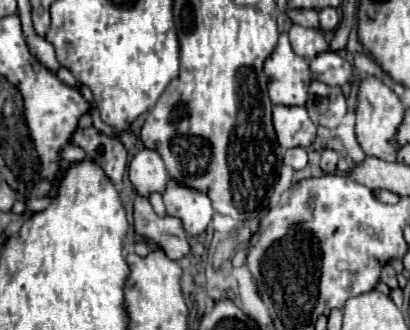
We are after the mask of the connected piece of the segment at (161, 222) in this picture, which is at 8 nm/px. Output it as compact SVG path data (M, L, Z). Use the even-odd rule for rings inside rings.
M143 196L135 198L135 232L161 246L171 260L181 260L191 250L181 220L173 216L157 216L149 200Z

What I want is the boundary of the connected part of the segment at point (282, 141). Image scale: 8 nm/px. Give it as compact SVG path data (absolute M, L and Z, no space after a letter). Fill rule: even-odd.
M273 106L273 126L281 148L309 148L317 132L307 110L297 106Z

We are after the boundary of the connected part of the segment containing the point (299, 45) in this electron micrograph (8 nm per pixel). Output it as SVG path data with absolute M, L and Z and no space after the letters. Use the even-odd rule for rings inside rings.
M293 24L287 34L289 34L295 54L299 54L303 58L313 58L329 48L325 42L325 36L317 28L305 28L305 26Z

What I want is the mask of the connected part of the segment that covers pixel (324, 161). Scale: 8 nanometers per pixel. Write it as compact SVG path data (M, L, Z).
M325 148L323 154L321 154L321 168L325 172L333 172L335 166L337 166L337 160L339 160L339 154L333 152L331 148Z

